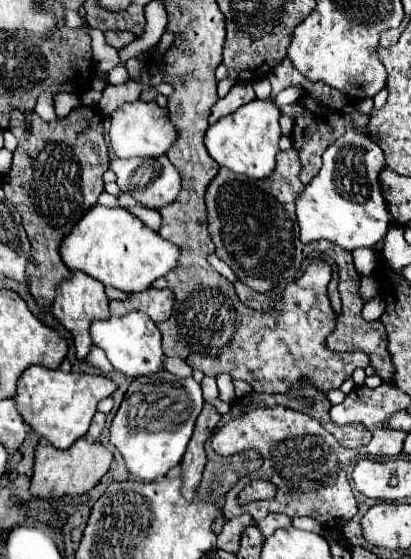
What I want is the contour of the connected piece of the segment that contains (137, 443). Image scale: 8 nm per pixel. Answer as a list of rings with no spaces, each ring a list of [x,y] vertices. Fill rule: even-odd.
[[[169,371],[137,377],[127,389],[123,403],[111,421],[109,443],[119,449],[131,475],[143,481],[155,481],[181,463],[201,409],[201,385],[195,383],[193,377],[177,379]]]

